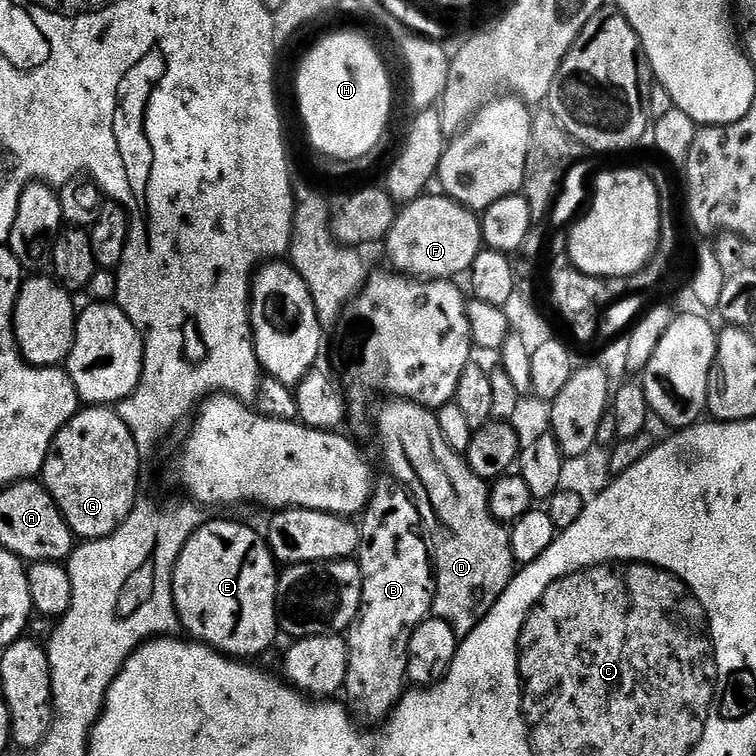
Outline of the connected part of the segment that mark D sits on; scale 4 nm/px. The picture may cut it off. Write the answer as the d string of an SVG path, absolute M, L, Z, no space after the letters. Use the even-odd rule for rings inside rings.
M392 398L380 408L380 413L376 416L376 436L380 439L380 452L384 455L384 460L388 463L388 468L393 477L399 483L403 484L408 490L409 496L413 500L419 502L420 523L423 531L426 533L427 539L431 541L430 551L432 554L432 567L434 569L434 591L432 593L432 611L431 615L437 620L444 620L455 630L457 637L463 638L468 636L482 622L482 618L486 618L486 614L490 614L490 610L494 606L494 602L498 602L498 598L502 598L502 594L506 590L506 586L510 586L514 573L517 571L518 565L512 547L510 546L511 531L499 520L494 518L494 514L490 510L490 491L489 481L484 480L478 474L474 474L472 467L468 465L467 459L461 453L456 452L446 442L446 438L442 438L442 426L438 426L438 415L431 408L424 408L420 404L415 404L413 400L401 400Z

